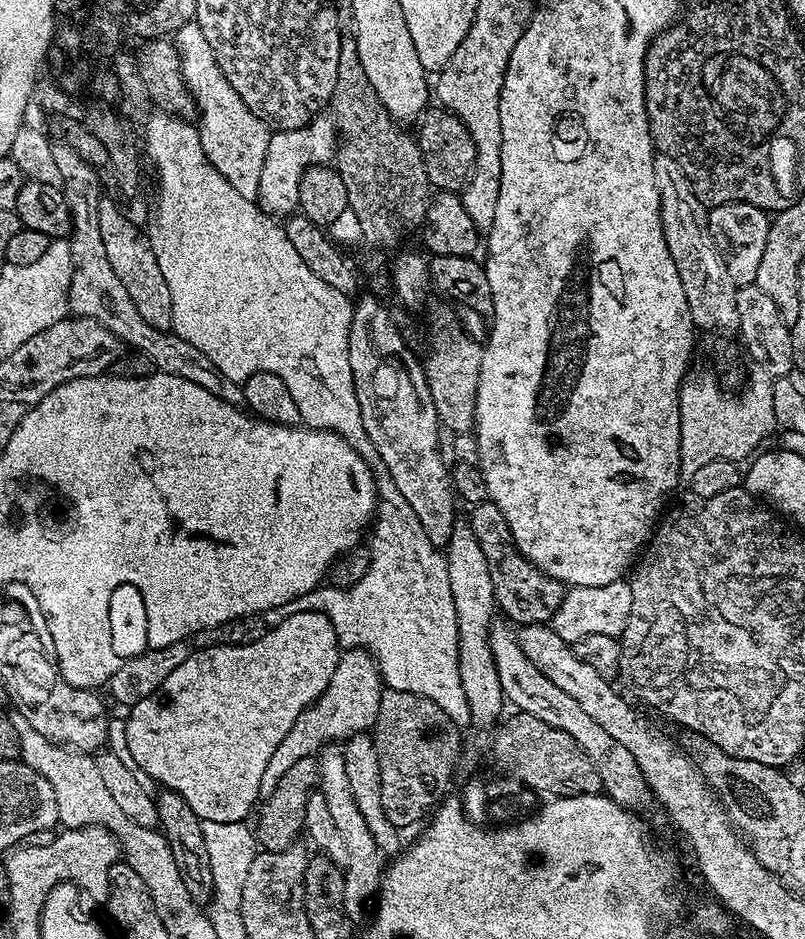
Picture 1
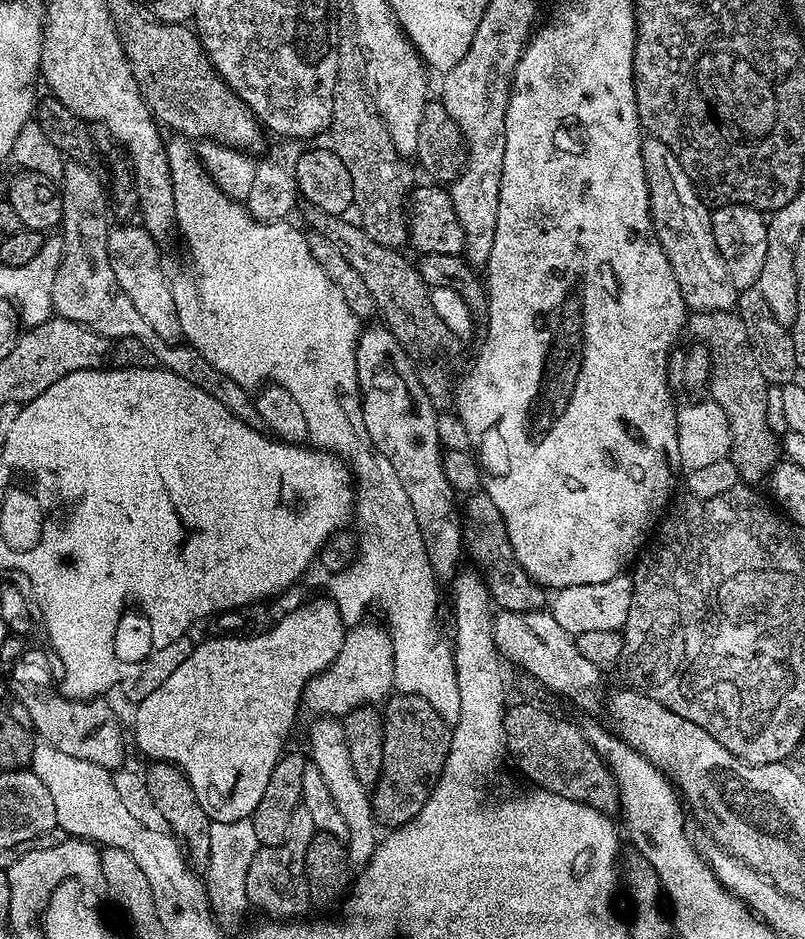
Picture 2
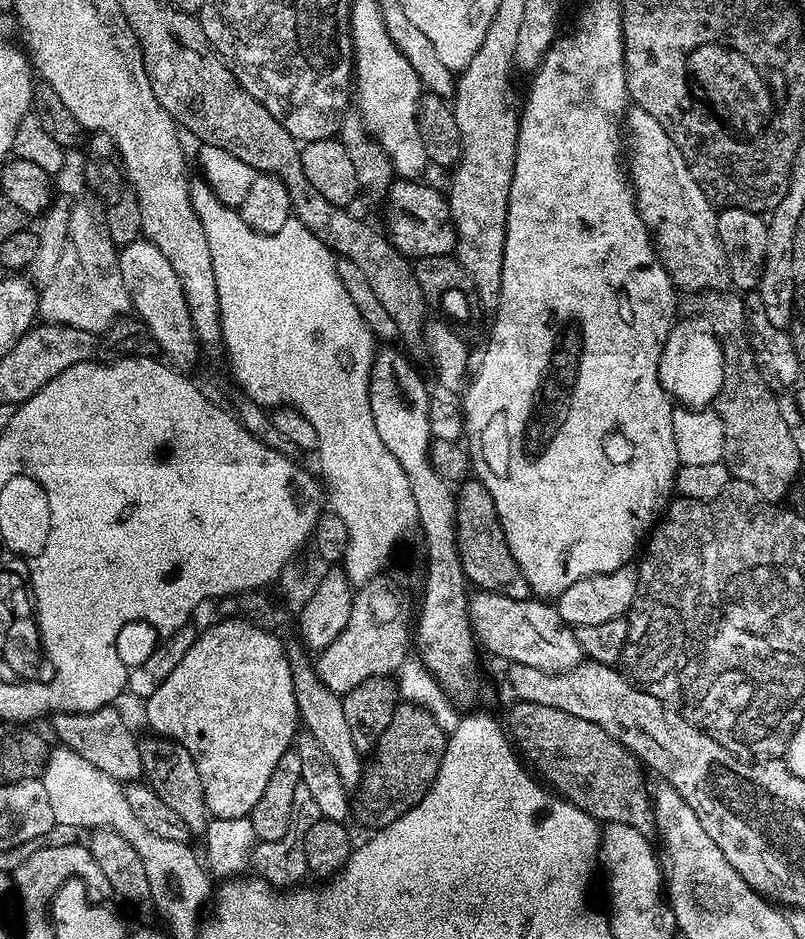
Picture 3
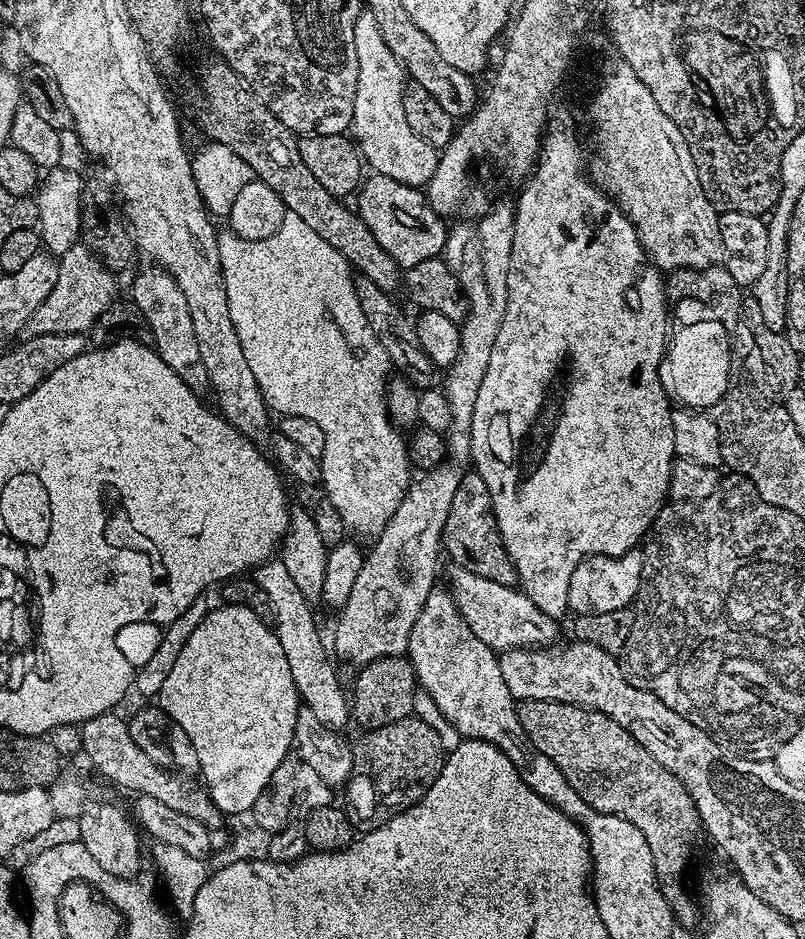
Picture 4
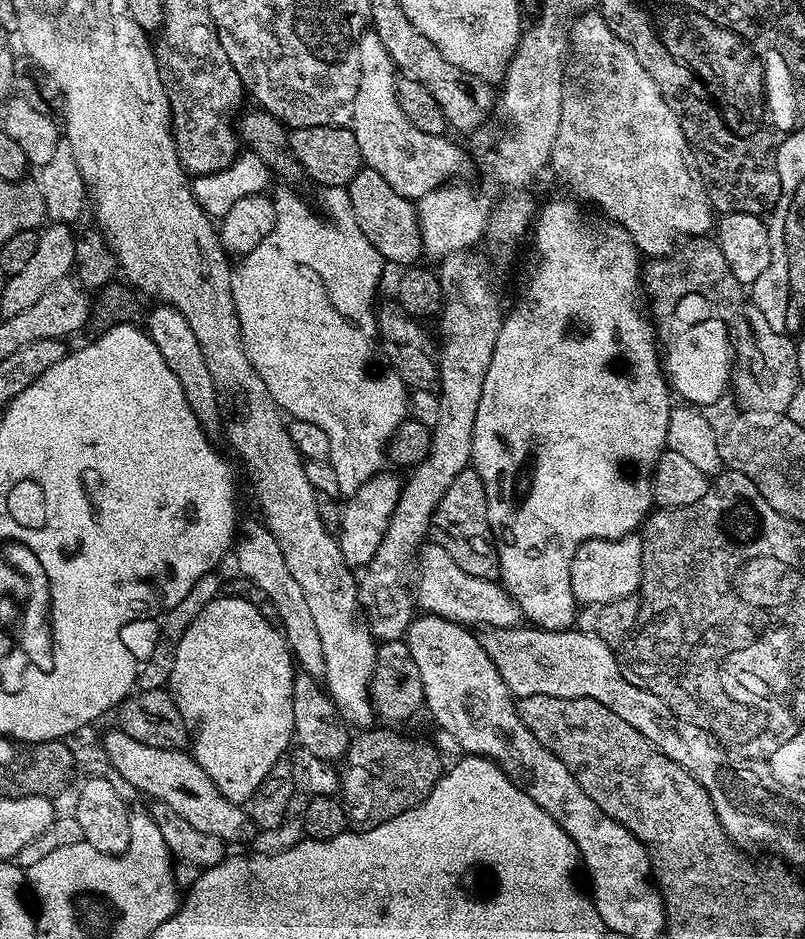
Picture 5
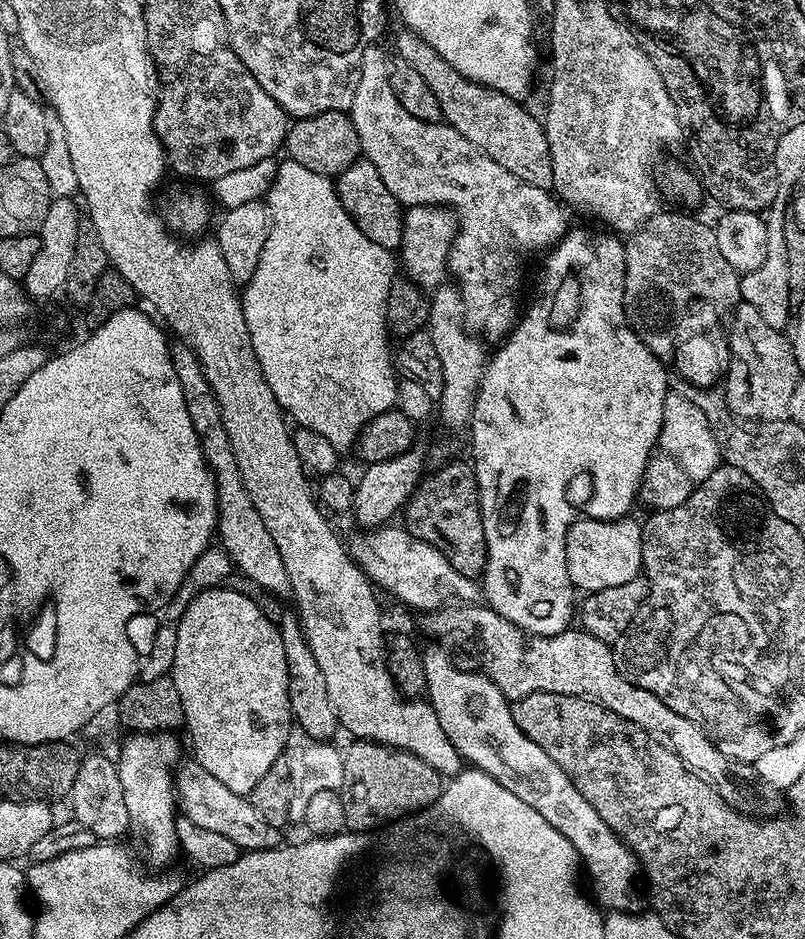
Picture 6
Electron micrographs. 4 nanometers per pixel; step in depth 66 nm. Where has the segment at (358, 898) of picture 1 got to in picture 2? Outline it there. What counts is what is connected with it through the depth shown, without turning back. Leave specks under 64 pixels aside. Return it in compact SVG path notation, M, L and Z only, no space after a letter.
M316 718L311 723L312 726L308 730L308 748L312 751L310 760L320 770L322 779L326 782L326 787L334 800L334 806L338 808L338 813L342 814L342 819L347 825L349 831L349 838L346 841L348 863L353 869L359 870L370 862L378 843L378 835L376 836L378 821L376 813L372 810L372 798L369 789L365 788L362 782L358 782L358 774L354 774L354 765L350 762L350 749L346 746L346 730L343 723L336 718Z

